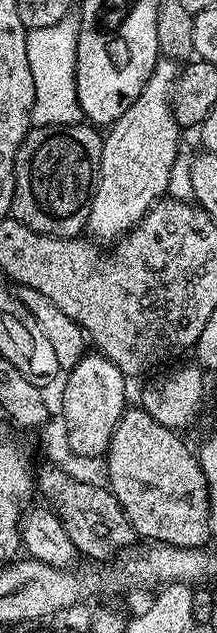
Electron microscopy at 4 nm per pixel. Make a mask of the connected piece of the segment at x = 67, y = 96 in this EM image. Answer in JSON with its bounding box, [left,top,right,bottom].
[26,22,83,127]

